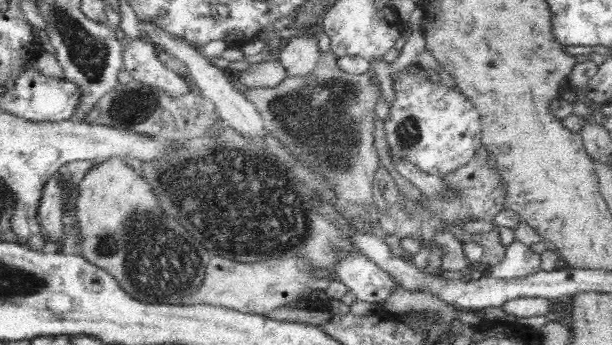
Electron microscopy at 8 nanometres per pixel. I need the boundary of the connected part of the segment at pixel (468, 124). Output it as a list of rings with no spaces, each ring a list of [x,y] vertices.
[[[420,65],[400,73],[396,100],[386,122],[387,149],[393,161],[410,161],[416,170],[444,178],[469,163],[480,148],[482,130],[478,109],[457,87],[434,83],[419,75]]]

